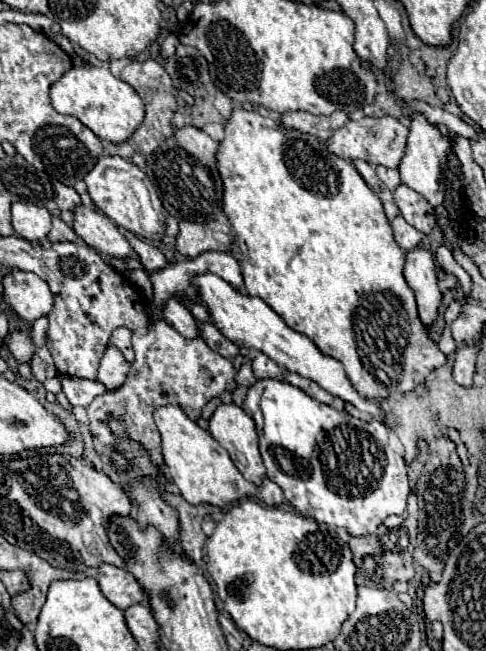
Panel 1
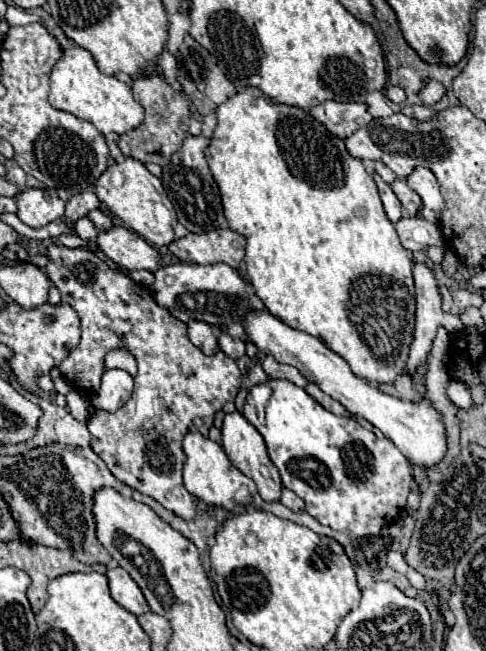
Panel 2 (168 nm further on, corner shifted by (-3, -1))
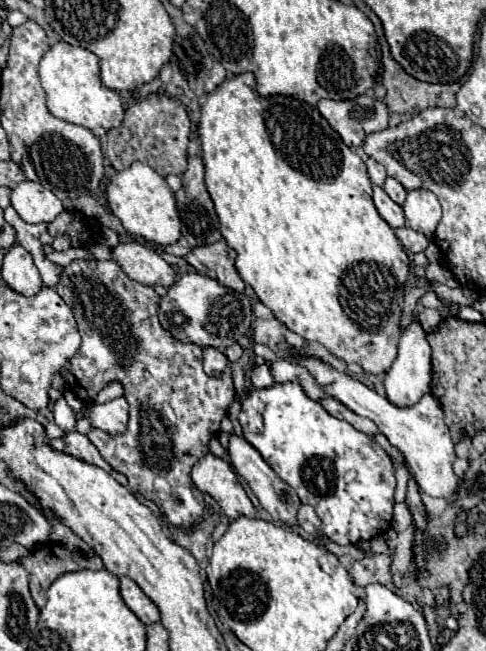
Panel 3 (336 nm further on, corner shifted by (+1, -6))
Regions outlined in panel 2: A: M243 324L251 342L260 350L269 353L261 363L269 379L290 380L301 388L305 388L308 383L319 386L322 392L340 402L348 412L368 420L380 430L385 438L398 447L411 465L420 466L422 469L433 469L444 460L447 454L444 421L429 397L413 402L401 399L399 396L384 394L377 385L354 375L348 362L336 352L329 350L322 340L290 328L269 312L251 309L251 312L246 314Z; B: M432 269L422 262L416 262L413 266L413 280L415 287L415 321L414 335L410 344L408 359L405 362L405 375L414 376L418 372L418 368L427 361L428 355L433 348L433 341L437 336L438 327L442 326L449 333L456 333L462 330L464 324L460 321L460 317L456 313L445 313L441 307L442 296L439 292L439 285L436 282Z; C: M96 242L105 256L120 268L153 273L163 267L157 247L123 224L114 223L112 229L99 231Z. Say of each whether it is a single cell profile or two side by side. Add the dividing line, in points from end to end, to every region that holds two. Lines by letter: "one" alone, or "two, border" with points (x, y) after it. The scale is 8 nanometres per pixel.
A: two, border (269, 355), (272, 355), (282, 363), (293, 365), (308, 382)
B: one
C: one

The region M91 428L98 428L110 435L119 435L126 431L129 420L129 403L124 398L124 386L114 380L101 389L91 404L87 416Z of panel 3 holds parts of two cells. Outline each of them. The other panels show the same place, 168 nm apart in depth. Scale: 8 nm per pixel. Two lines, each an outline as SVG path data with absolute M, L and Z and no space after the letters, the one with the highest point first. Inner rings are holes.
M114 380L101 389L95 399L95 403L106 403L118 396L124 396L124 386L120 381Z
M124 396L106 403L93 403L87 416L91 428L98 428L110 435L126 431L129 420L129 403Z

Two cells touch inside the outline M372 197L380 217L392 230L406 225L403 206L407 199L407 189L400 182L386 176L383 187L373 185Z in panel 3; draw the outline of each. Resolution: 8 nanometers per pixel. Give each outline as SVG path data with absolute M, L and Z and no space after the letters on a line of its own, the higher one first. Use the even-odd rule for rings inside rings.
M386 176L383 188L394 203L404 206L407 199L407 189L404 189L404 186L400 182L393 179L393 177Z
M373 185L373 203L380 217L392 227L392 230L406 225L403 206L394 203L386 194L383 187Z

